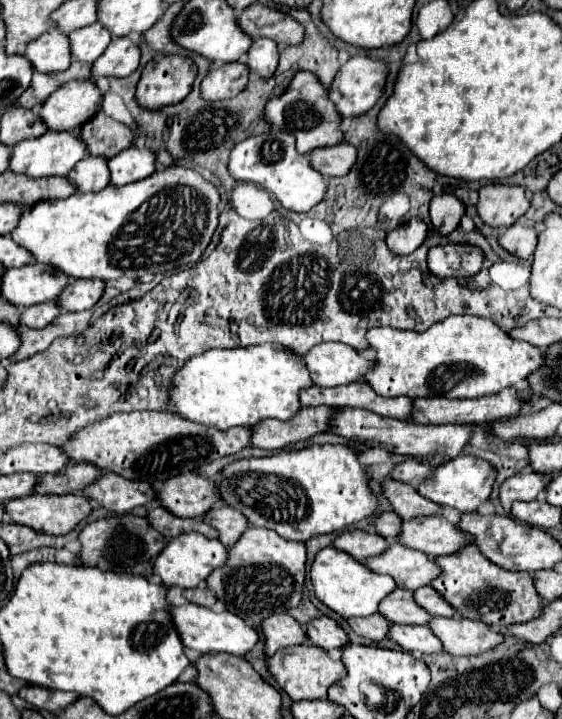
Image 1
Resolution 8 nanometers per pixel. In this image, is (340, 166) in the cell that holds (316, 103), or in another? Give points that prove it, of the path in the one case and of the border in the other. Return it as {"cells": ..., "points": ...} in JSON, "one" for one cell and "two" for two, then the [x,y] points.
{"cells":"two","points":[[309,155],[309,153],[312,153],[316,148],[323,148],[326,146],[337,146],[338,144],[343,144],[345,141]]}

